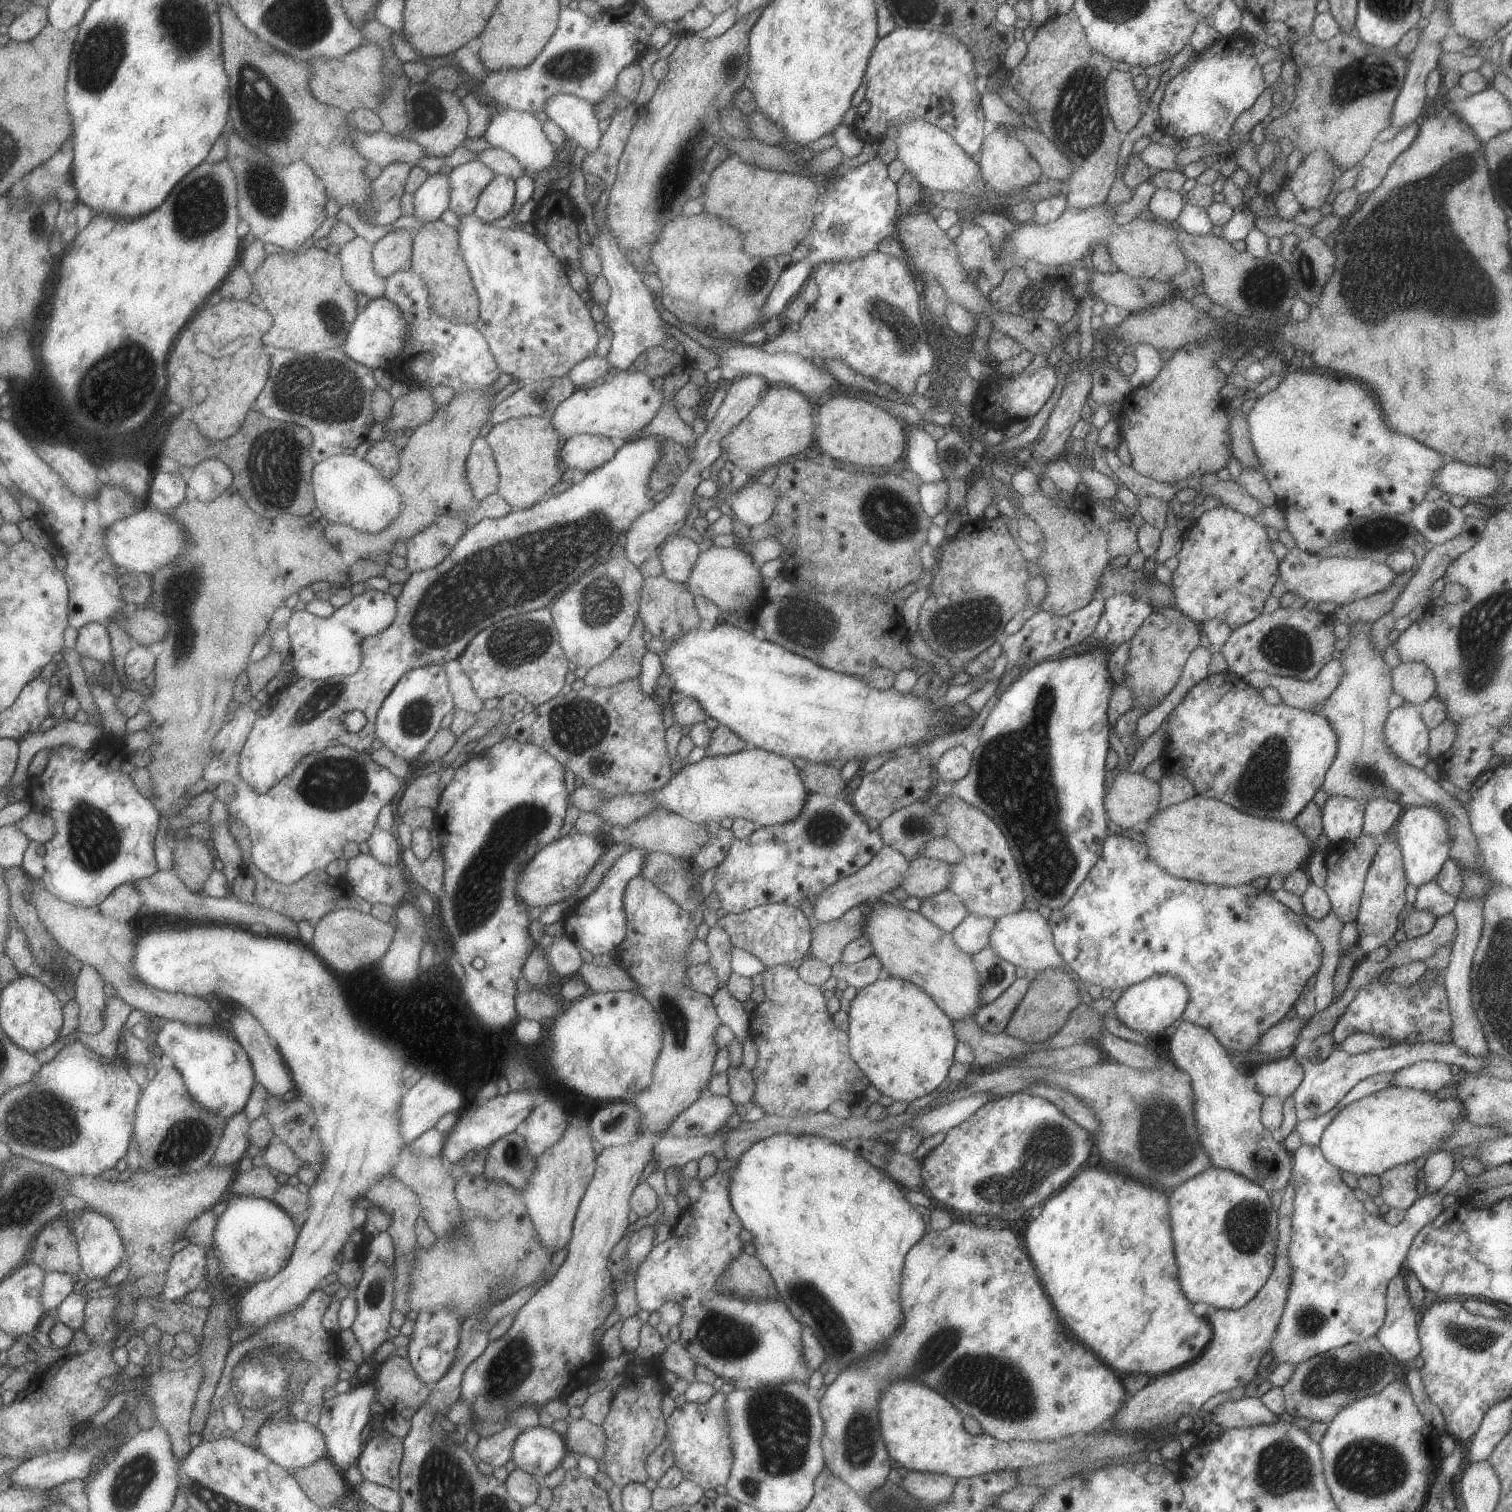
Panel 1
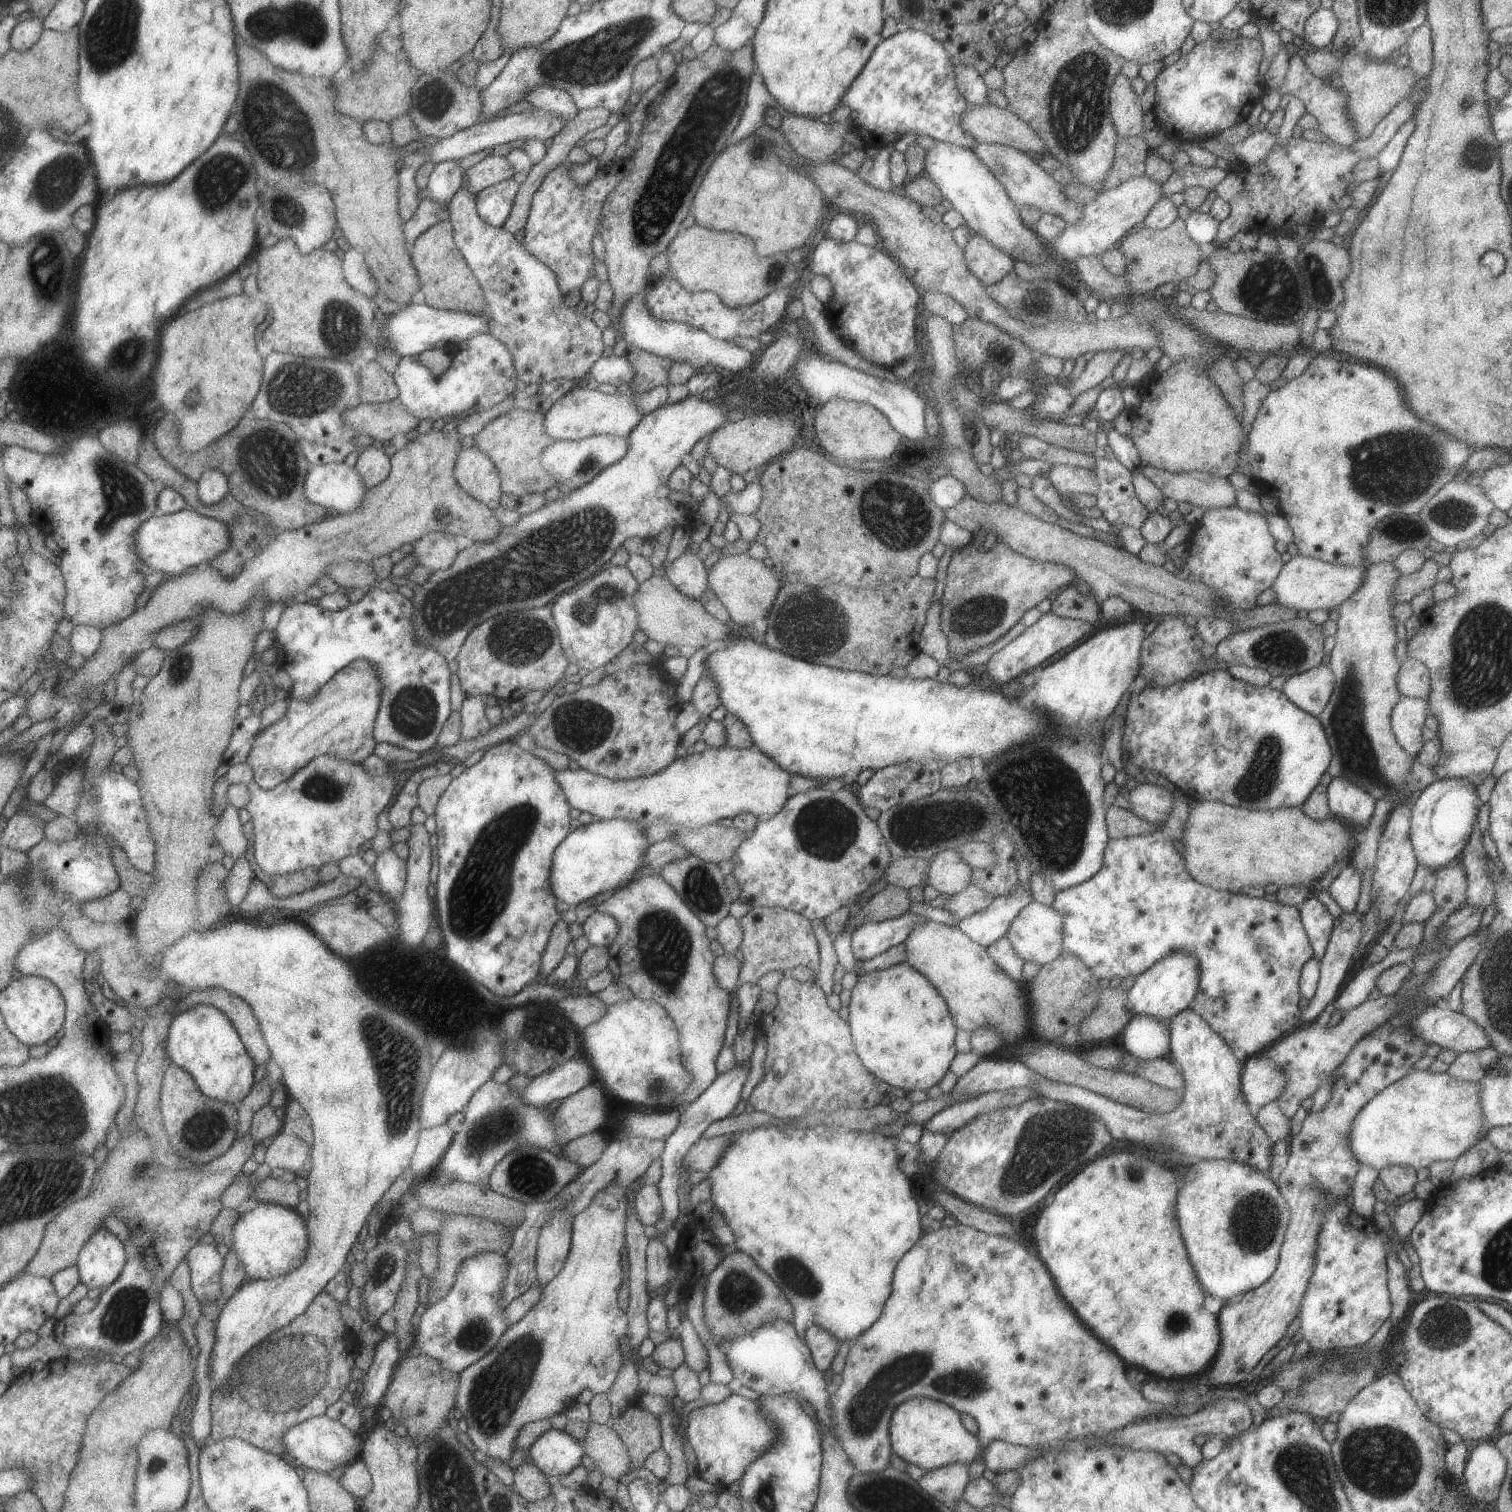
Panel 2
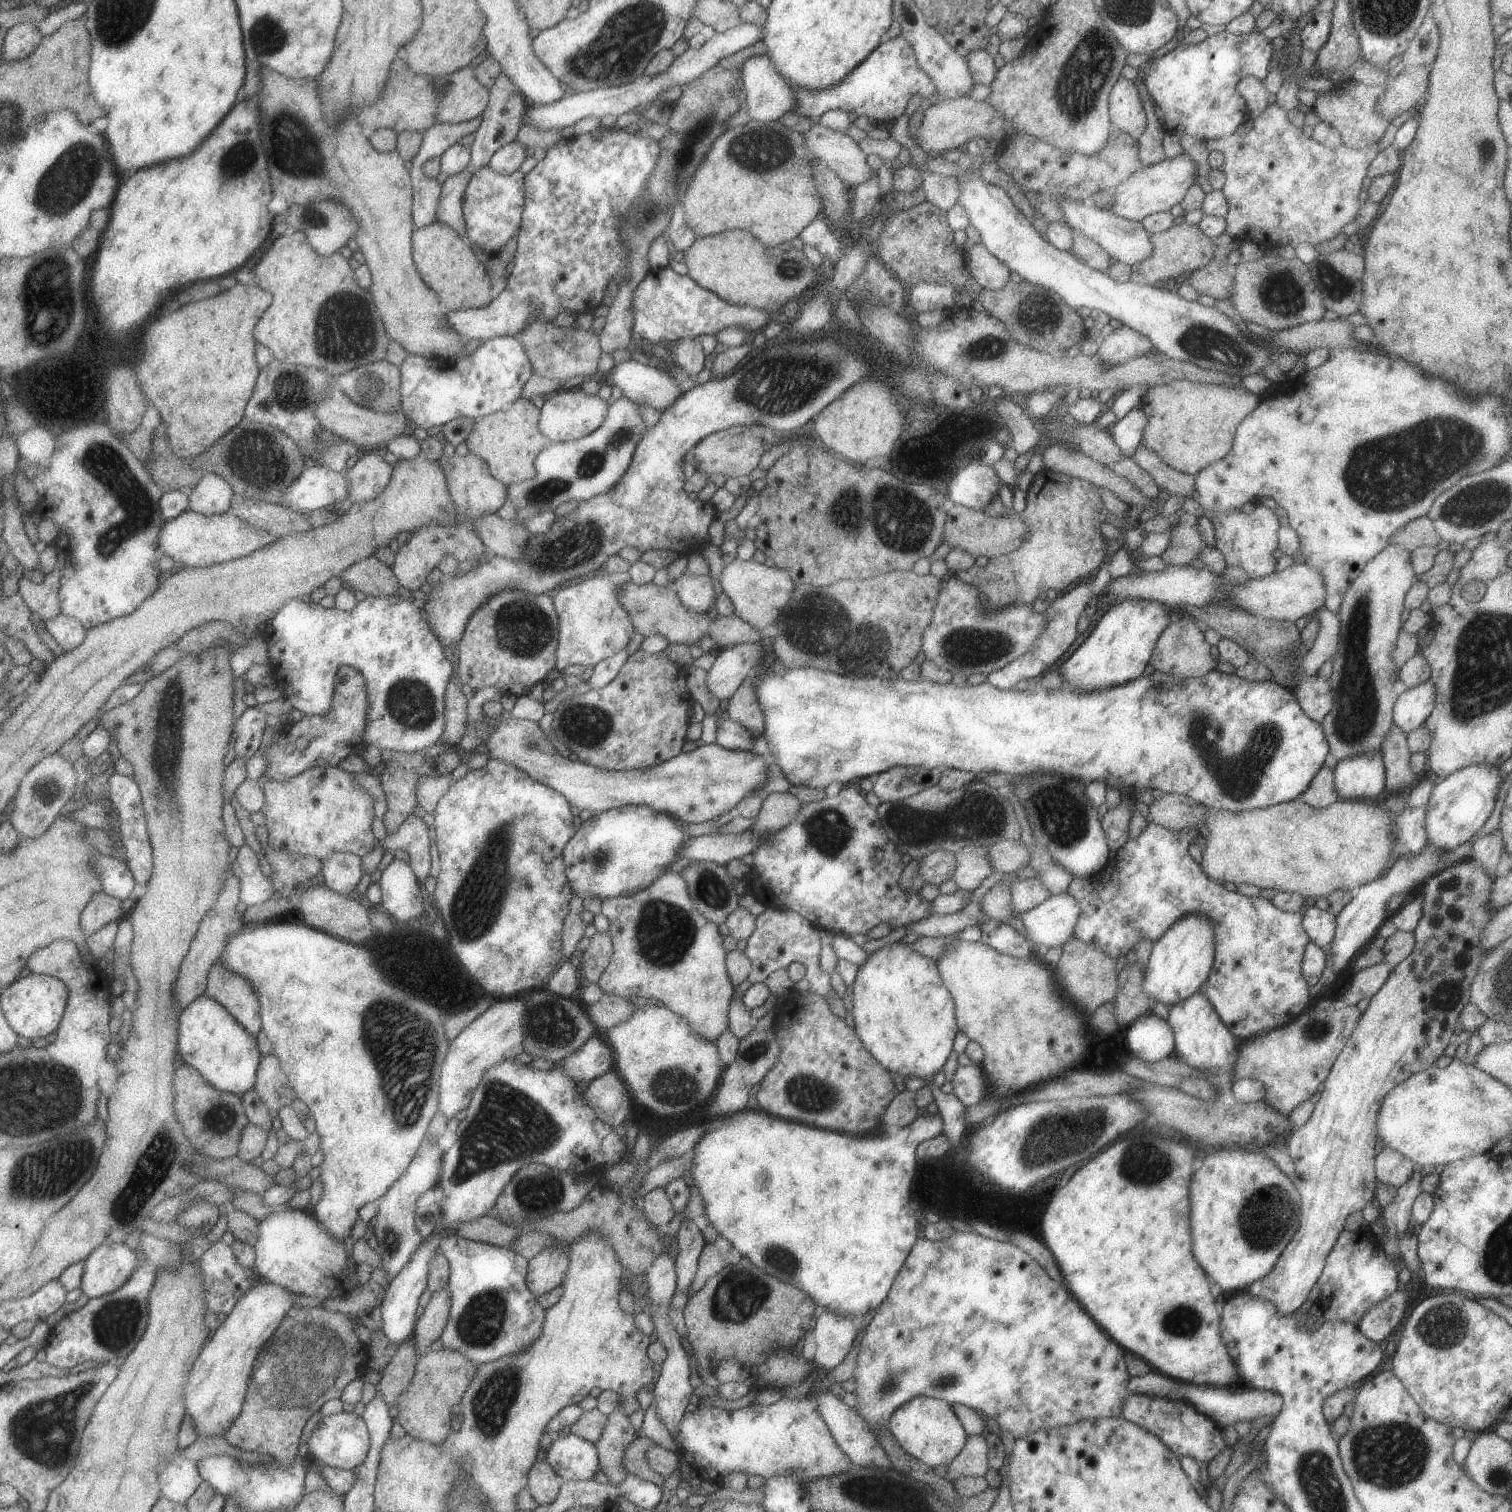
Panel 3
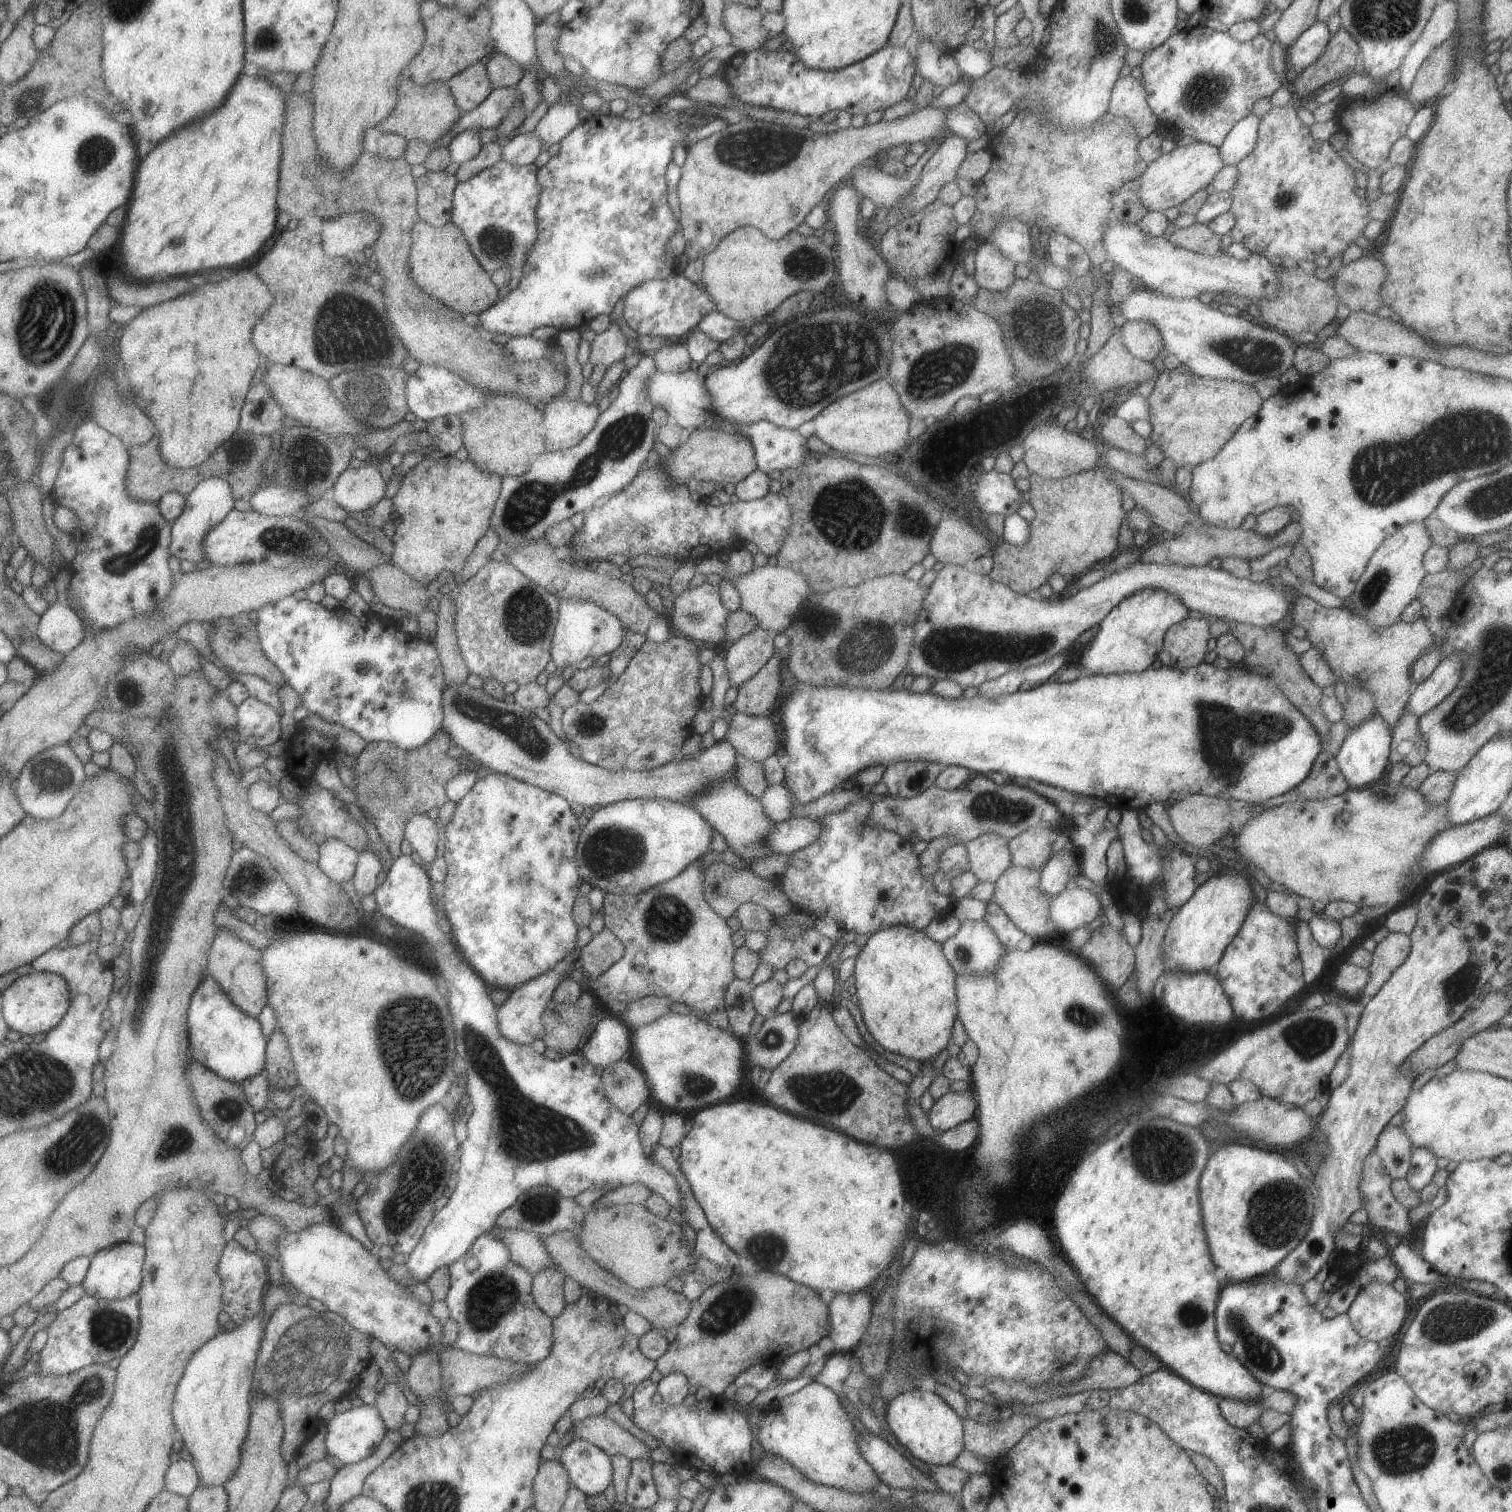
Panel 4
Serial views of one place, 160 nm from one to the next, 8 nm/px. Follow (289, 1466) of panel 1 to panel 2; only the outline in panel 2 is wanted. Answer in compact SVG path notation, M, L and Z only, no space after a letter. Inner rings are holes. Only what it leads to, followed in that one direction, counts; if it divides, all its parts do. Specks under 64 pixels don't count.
M321 1415L287 1428L287 1434L283 1436L283 1446L287 1450L283 1455L294 1459L301 1468L329 1473L333 1468L345 1467L359 1458L361 1440L339 1422Z

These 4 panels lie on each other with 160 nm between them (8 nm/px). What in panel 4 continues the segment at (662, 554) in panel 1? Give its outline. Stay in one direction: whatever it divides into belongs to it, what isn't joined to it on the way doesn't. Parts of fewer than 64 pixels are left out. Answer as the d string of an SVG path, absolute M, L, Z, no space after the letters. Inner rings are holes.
M703 582L699 586L685 586L685 590L673 600L673 606L669 611L669 625L674 633L687 636L693 640L701 642L711 642L711 644L726 643L725 620L727 620L729 610L721 604L717 583Z

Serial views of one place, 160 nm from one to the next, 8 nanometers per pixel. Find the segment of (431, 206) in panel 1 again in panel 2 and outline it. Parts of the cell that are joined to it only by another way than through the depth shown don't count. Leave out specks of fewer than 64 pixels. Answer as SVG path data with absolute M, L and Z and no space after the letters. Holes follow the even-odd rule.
M445 160L434 164L425 186L429 192L427 198L433 200L433 204L437 202L437 204L448 205L453 194L459 190L461 176L463 171L458 160Z

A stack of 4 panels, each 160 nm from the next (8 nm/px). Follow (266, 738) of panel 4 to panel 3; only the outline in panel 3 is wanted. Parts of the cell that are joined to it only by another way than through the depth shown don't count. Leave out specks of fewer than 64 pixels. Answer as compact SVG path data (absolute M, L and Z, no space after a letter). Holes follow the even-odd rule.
M249 708L235 720L233 752L235 758L249 759L257 755L265 728L265 713L257 708Z

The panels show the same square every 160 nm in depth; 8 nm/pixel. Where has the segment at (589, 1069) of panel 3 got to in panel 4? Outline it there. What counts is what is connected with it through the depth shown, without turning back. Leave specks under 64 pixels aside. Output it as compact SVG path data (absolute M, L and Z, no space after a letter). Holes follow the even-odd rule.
M617 1015L605 1016L597 1022L595 1030L579 1050L589 1064L603 1068L629 1055L630 1029L621 1022L623 1020Z

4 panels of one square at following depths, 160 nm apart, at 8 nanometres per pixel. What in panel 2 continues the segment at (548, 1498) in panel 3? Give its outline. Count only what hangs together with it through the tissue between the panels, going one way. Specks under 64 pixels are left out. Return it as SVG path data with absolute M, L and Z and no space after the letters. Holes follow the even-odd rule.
M524 1462L513 1471L511 1488L525 1502L537 1501L551 1493L548 1480L533 1464Z

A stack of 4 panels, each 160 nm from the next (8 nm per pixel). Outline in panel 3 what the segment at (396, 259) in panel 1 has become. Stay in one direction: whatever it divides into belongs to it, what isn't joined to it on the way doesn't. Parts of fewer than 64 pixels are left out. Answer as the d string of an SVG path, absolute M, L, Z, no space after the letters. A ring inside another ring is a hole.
M464 169L448 176L442 183L442 193L438 202L438 222L446 224L465 237L465 225L462 215L462 194L464 193L470 172Z

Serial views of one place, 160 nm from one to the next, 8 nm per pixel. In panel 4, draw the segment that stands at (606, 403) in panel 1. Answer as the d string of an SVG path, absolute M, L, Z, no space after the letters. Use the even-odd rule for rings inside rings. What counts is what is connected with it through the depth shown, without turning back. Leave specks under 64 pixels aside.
M553 398L543 410L543 440L545 451L563 450L575 446L595 426L598 408L594 403Z

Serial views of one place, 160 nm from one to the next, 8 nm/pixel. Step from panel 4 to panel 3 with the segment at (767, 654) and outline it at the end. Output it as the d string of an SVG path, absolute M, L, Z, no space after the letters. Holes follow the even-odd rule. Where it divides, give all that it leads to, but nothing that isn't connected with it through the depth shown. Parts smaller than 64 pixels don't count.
M745 643L723 649L705 671L705 686L719 701L729 699L749 674L754 674L761 662L759 644Z

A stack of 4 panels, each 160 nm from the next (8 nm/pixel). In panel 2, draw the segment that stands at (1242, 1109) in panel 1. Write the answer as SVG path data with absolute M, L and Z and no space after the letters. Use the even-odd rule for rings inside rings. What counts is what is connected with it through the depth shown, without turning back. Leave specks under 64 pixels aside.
M1189 1008L1175 1014L1169 1022L1169 1059L1179 1068L1183 1078L1181 1102L1167 1114L1148 1114L1120 1104L1102 1095L1064 1083L1057 1083L1029 1070L1018 1060L1003 1054L980 1058L979 1062L963 1076L957 1078L955 1092L967 1092L967 1096L981 1095L990 1091L1011 1088L1033 1088L1039 1098L1063 1102L1093 1114L1095 1120L1107 1128L1111 1138L1142 1142L1145 1146L1159 1145L1171 1148L1183 1156L1201 1160L1231 1160L1247 1164L1257 1172L1267 1173L1271 1162L1273 1142L1265 1130L1257 1124L1254 1109L1249 1107L1241 1094L1240 1077L1242 1064L1237 1061L1231 1048L1221 1036L1217 1036L1205 1020Z

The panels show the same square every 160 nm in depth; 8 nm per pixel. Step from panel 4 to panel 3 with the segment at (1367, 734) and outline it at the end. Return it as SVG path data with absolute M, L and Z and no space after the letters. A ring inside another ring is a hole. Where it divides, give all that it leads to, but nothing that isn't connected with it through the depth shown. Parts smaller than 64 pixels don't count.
M1361 752L1359 756L1347 756L1335 764L1333 772L1333 786L1341 800L1371 800L1377 802L1377 796L1385 789L1385 774L1382 753Z

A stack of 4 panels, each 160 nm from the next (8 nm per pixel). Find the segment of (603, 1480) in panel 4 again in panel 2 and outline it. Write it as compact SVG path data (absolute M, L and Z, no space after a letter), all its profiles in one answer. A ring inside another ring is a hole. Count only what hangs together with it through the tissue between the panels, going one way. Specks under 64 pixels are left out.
M553 1429L545 1430L527 1449L527 1462L533 1464L549 1480L580 1466L584 1454L581 1443L569 1434Z

